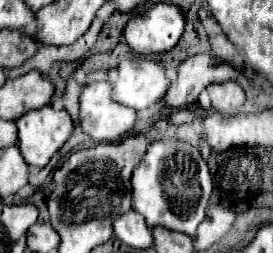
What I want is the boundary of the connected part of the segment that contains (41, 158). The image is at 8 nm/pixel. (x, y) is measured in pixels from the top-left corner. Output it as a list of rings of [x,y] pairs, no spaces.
[[[43,106],[17,120],[19,150],[29,166],[43,168],[73,134],[73,118],[65,108]]]

